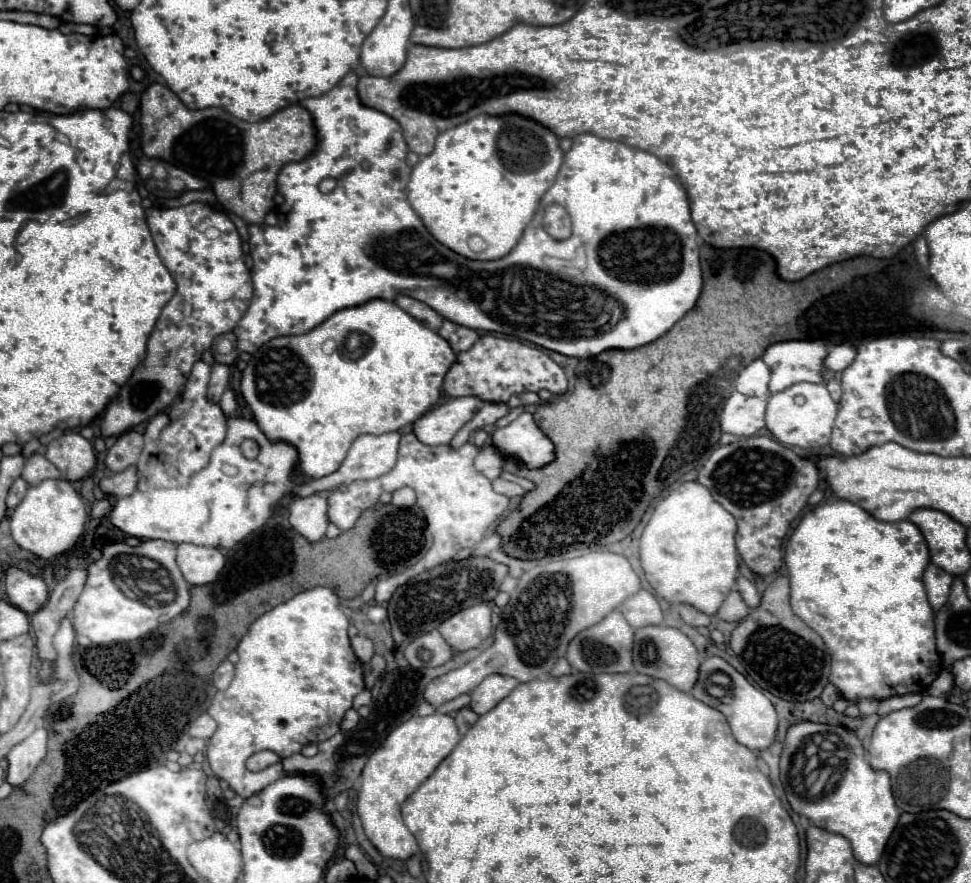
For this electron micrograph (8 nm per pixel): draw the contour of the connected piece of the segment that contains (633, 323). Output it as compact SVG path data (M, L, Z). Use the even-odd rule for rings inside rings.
M347 73L329 93L321 95L321 97L309 97L305 101L301 101L301 105L313 115L313 125L315 125L315 135L317 135L317 147L315 151L297 161L297 163L287 163L279 175L277 175L277 191L285 197L285 203L289 207L289 213L287 213L287 219L279 225L249 225L248 233L251 235L251 239L248 239L250 246L250 255L253 260L253 266L250 270L251 282L253 283L253 301L247 309L247 313L243 315L243 319L237 323L237 349L241 351L247 351L247 353L255 353L265 341L271 341L275 337L281 337L281 335L301 335L301 333L307 333L309 329L315 329L317 325L321 325L321 321L325 321L327 317L331 317L335 311L341 311L341 309L347 309L347 307L357 307L357 305L363 305L365 301L371 301L371 299L385 299L385 301L393 301L391 293L397 295L397 293L409 293L413 295L415 299L427 303L429 307L433 307L443 319L449 319L457 325L463 325L463 327L469 327L469 329L481 329L481 331L497 331L497 333L503 333L503 335L511 335L511 337L519 337L519 339L525 339L525 341L531 341L539 347L545 347L545 349L553 349L557 353L563 353L563 355L569 355L569 357L577 357L577 359L587 359L587 357L595 357L607 349L635 349L635 347L641 347L641 345L647 345L655 339L659 339L663 333L667 333L687 311L693 309L699 293L701 293L701 267L699 267L699 245L697 245L697 229L691 221L691 213L689 213L689 203L687 203L687 193L683 189L683 185L679 183L675 171L663 163L661 159L657 159L655 155L647 153L647 151L641 151L641 149L633 149L621 141L609 141L609 139L601 139L593 133L583 133L583 135L577 135L573 139L573 147L565 153L563 157L563 165L557 173L557 179L553 183L553 187L545 193L545 197L541 199L541 205L551 205L551 203L559 203L563 207L567 207L567 213L573 221L573 235L571 239L567 241L553 241L545 231L543 231L543 225L541 225L541 215L537 215L523 231L519 243L513 247L513 251L501 259L495 259L495 261L471 261L471 259L465 259L463 255L457 255L455 251L443 247L437 239L433 239L433 235L425 229L425 225L421 223L421 219L417 217L417 213L413 211L413 207L407 203L407 195L405 195L405 187L407 187L407 181L409 181L409 173L411 169L407 167L405 163L405 155L407 155L407 143L403 139L403 133L401 133L401 125L377 111L377 109L371 109L367 105L361 103L359 95L357 95L357 75L355 73ZM325 177L331 177L331 179L337 179L337 187L333 193L321 193L319 191L319 181L325 179ZM579 247L585 247L585 255L587 257L595 257L595 271L607 271L609 275L609 281L607 285L605 283L587 283L587 281L573 281L573 297L569 297L569 277L555 277L553 273L549 273L547 265L543 265L543 259L545 257L553 257L553 255L565 255L565 253L571 253L573 257L577 255L577 249Z

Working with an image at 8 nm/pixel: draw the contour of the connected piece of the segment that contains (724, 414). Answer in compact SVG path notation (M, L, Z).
M733 391L719 417L721 431L737 435L737 437L751 437L757 435L765 427L765 397L747 397L743 393Z

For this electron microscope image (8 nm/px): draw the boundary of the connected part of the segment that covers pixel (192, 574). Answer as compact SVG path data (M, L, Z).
M181 543L177 547L177 565L189 585L211 583L225 565L225 557L219 549Z

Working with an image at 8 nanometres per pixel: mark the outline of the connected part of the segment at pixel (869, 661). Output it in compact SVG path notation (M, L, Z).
M851 501L823 502L795 527L785 545L785 565L791 581L791 607L799 619L823 637L833 657L829 679L845 699L887 699L929 689L941 669L941 655L935 647L935 613L923 587L929 549L917 525L911 521L879 521Z

